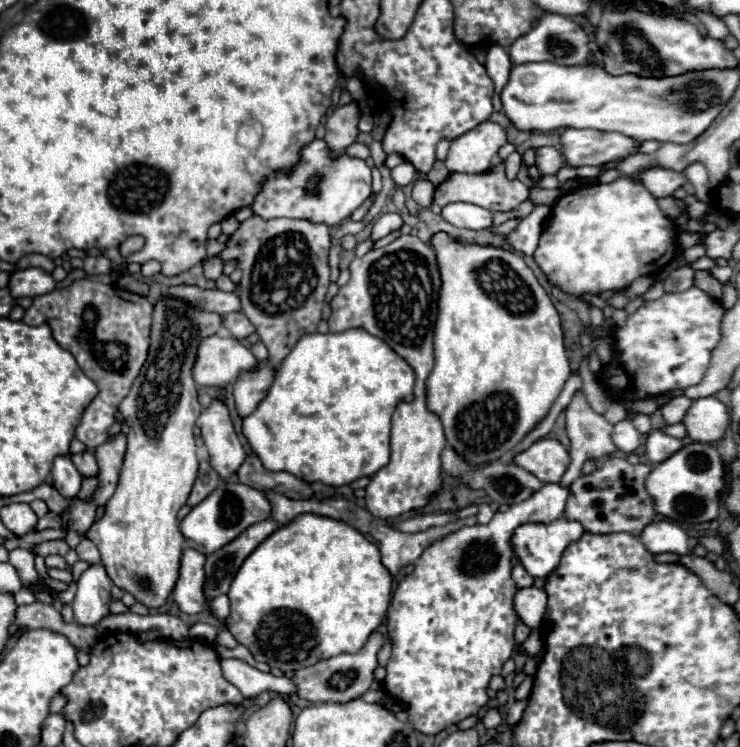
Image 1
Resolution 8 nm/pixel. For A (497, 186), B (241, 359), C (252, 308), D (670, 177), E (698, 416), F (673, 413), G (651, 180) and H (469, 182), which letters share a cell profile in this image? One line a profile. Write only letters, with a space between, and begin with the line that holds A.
A H
B
C
D G
E
F

